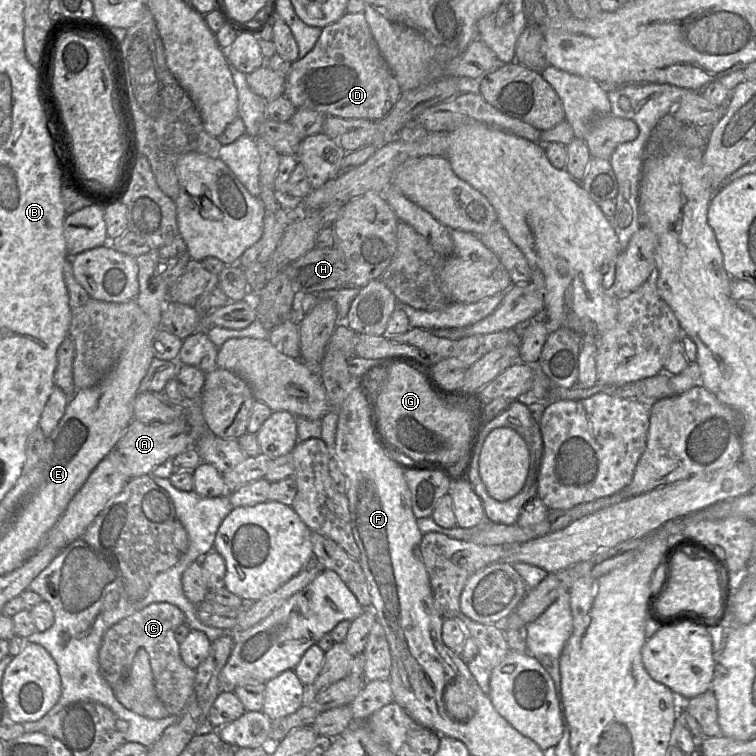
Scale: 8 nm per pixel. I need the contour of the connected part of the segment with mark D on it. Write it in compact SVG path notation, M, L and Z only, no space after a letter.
M345 13L338 21L322 28L321 35L317 40L313 49L303 58L292 62L290 71L286 75L286 96L292 104L297 108L308 108L323 113L326 116L335 116L344 119L368 119L380 120L387 115L399 99L402 91L384 57L382 56L366 22L364 13L349 14Z

